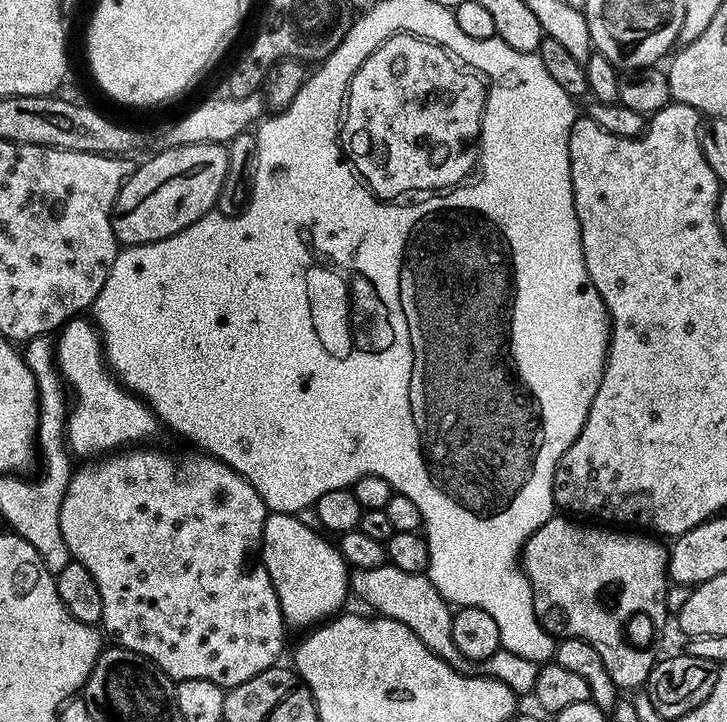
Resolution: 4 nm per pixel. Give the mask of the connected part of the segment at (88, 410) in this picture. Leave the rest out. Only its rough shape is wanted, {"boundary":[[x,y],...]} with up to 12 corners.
{"boundary":[[91,319],[59,329],[68,447],[151,441],[158,417],[110,371]]}

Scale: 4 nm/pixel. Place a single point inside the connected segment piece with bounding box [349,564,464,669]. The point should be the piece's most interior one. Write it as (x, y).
(408, 597)

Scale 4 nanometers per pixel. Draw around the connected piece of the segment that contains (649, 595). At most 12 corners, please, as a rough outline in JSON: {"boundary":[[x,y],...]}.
{"boundary":[[553,514],[524,543],[534,614],[640,690],[668,548]]}

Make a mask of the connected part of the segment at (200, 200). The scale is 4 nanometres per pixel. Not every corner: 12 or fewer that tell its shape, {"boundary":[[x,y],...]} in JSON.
{"boundary":[[223,143],[158,152],[112,207],[121,245],[170,238],[217,207]]}

